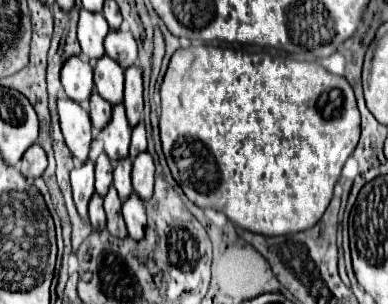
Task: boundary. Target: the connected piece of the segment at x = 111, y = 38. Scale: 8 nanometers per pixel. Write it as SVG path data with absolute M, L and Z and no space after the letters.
M110 31L106 41L106 55L110 55L120 67L132 67L138 59L138 47L130 31Z

